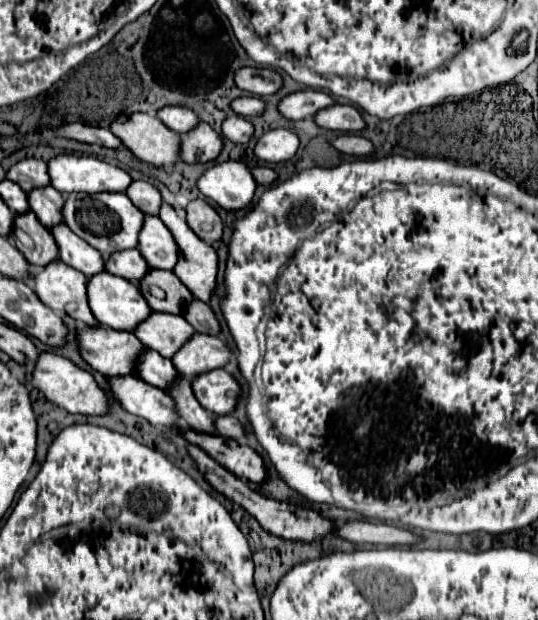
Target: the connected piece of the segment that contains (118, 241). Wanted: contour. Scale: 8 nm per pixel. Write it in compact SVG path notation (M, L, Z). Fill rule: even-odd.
M75 192L67 196L63 208L65 224L93 248L97 248L103 258L109 258L113 252L129 250L139 246L139 228L143 228L145 214L135 208L135 204L121 192L103 192L103 194L83 194Z

